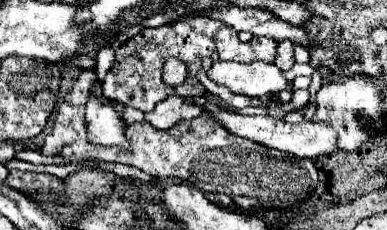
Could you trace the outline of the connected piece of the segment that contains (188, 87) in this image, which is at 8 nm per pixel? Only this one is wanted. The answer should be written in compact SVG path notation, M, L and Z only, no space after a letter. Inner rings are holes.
M190 16L176 20L174 24L164 24L160 28L142 30L138 36L126 40L114 56L112 68L106 72L106 78L102 82L104 96L112 102L122 102L128 106L134 106L142 112L150 112L156 102L164 100L170 94L204 94L202 84L196 80L194 72L200 68L200 62L204 56L212 56L214 40L212 32L222 28L222 22L216 22L206 16ZM168 58L178 58L188 68L188 78L182 86L168 86L162 80L162 66Z

